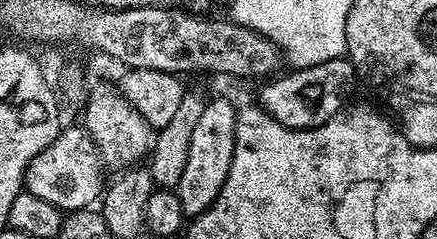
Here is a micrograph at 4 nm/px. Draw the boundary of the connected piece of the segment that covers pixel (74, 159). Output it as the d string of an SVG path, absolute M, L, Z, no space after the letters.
M82 126L65 127L56 135L54 142L50 142L50 146L30 162L24 171L24 188L34 194L34 198L42 198L65 213L88 210L101 199L106 184L103 171L100 151L88 131Z

